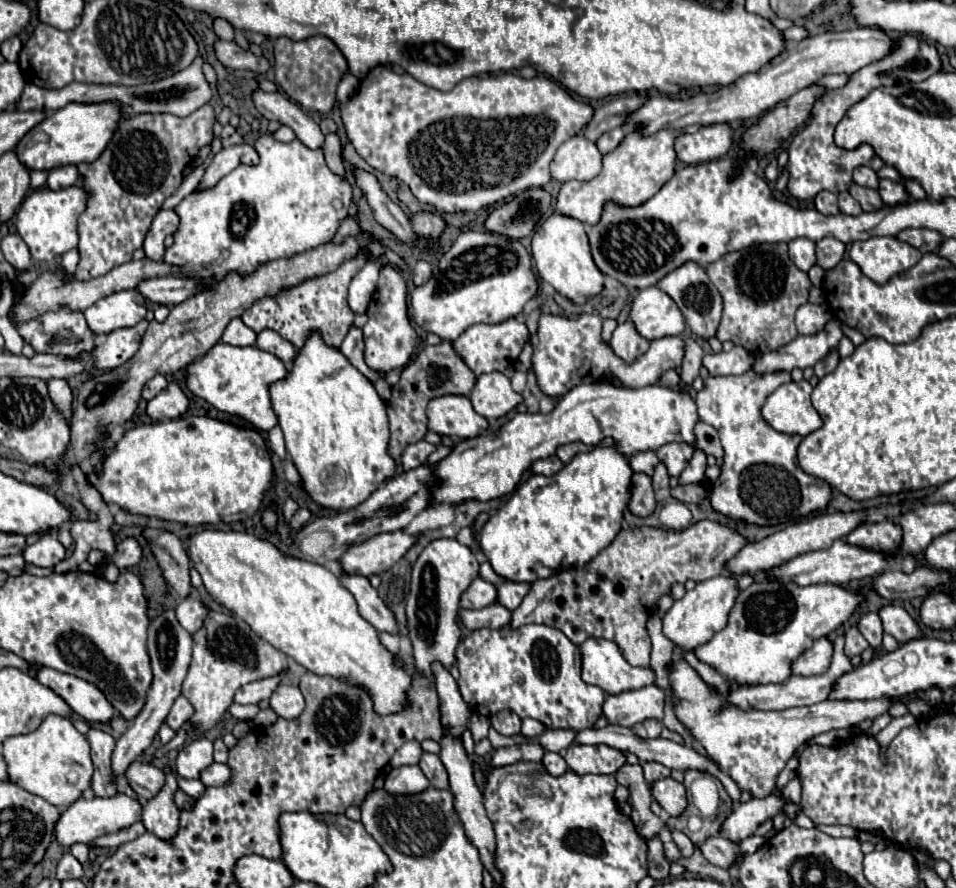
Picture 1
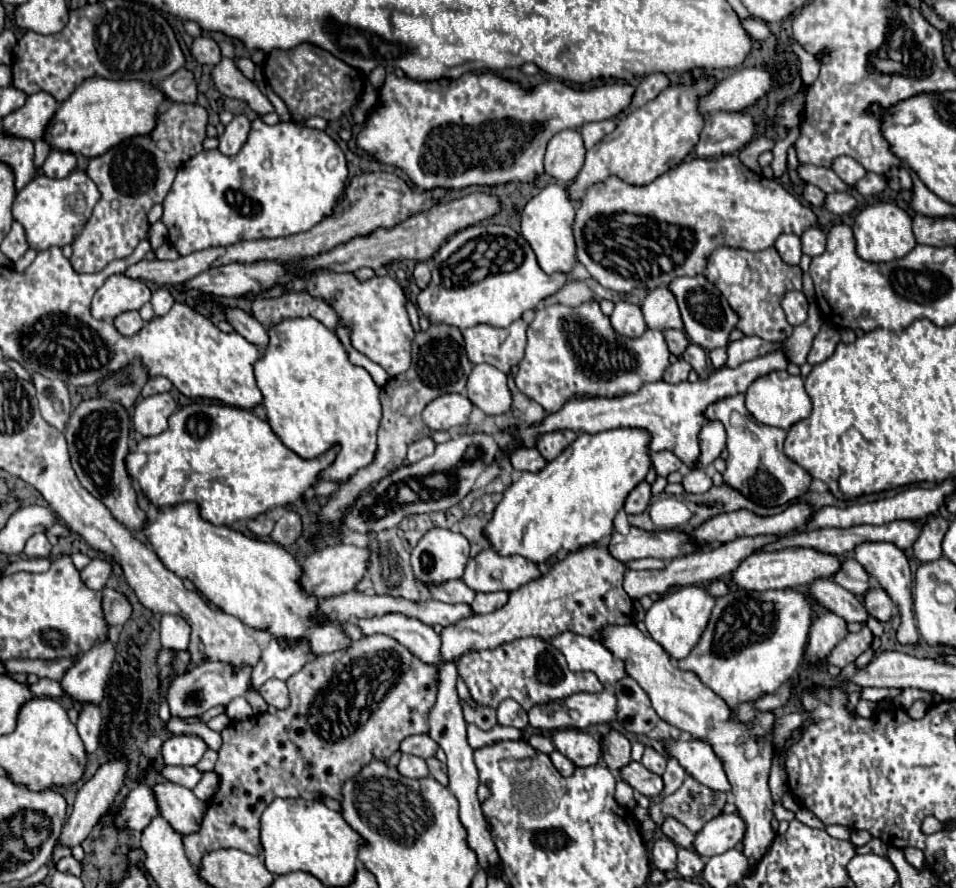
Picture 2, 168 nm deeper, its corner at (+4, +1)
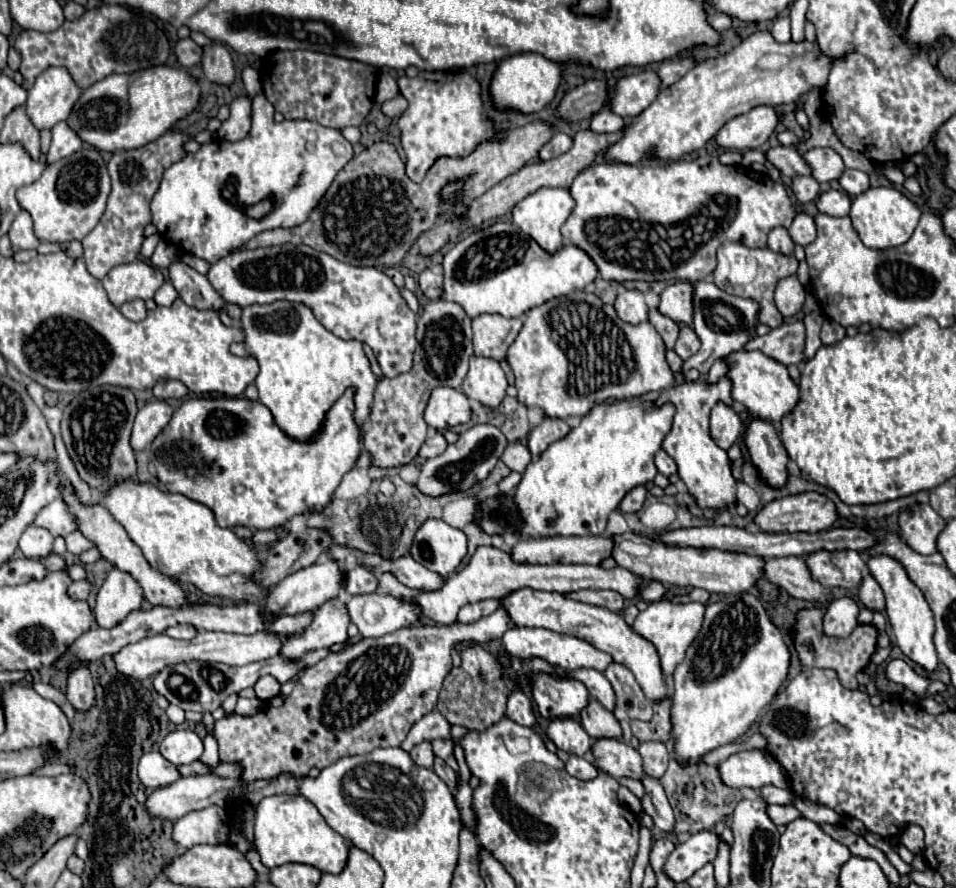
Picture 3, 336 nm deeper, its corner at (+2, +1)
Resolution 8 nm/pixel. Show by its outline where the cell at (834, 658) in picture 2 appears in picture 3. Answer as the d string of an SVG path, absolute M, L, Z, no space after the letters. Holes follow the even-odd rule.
M803 609L797 615L795 649L799 653L801 663L805 667L833 669L847 689L857 689L859 685L855 681L855 673L867 667L869 657L873 655L873 651L877 647L877 629L873 625L857 625L847 639L837 639L837 637L823 635L821 627L817 627L817 623L821 623L821 619L823 619L823 609Z

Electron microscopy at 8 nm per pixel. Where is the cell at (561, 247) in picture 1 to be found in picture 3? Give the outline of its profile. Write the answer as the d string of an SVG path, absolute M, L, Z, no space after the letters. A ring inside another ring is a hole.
M543 187L537 193L525 197L523 201L519 201L513 207L513 223L527 233L531 239L535 239L539 243L539 247L543 247L547 253L557 253L563 247L563 237L561 237L561 225L567 221L567 217L571 215L575 207L575 201L571 197L571 193L567 189L551 189L551 187Z

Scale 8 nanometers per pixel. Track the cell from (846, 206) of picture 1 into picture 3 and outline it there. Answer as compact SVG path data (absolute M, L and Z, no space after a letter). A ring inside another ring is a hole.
M829 189L821 193L817 201L817 209L825 215L849 215L851 211L851 197L845 191Z

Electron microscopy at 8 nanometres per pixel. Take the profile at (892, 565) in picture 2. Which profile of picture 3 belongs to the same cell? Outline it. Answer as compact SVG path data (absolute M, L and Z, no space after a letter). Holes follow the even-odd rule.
M881 553L881 555L873 555L867 559L867 569L869 573L873 575L873 579L881 585L883 593L885 593L885 599L887 599L887 619L893 627L893 633L895 633L895 643L899 645L899 649L915 663L919 663L921 667L925 667L927 671L933 671L939 663L937 659L937 653L935 653L935 647L933 647L933 631L935 631L935 623L933 623L933 617L931 617L931 609L921 593L921 589L909 579L905 567Z

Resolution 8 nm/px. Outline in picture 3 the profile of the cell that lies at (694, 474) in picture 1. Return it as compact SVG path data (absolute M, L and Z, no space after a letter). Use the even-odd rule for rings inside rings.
M717 403L715 409L711 409L711 437L721 449L729 449L739 439L741 431L741 419L731 407Z

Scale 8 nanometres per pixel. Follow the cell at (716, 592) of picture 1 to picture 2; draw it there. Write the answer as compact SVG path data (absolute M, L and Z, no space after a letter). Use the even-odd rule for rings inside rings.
M689 585L689 587L679 587L677 591L669 591L665 597L655 601L651 609L645 613L645 627L673 661L679 661L681 657L687 657L689 651L697 645L701 633L705 631L705 625L709 621L711 609L715 605L715 599L699 585Z

